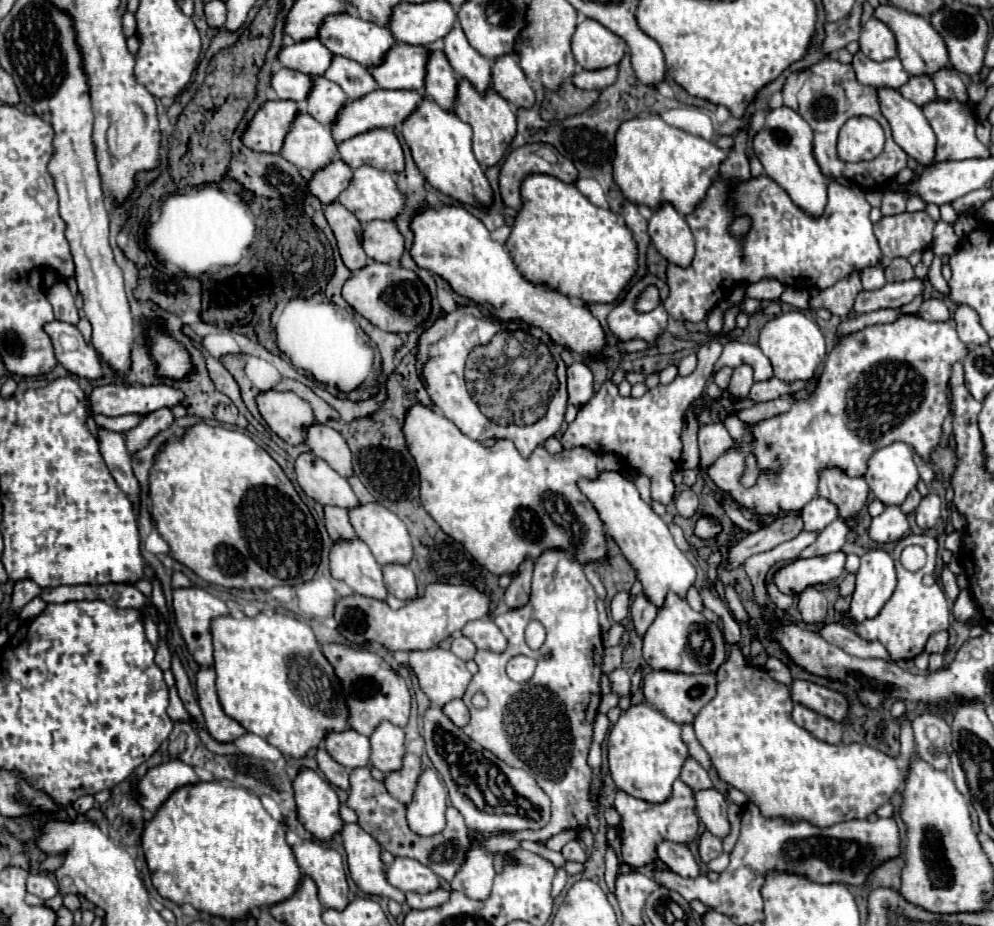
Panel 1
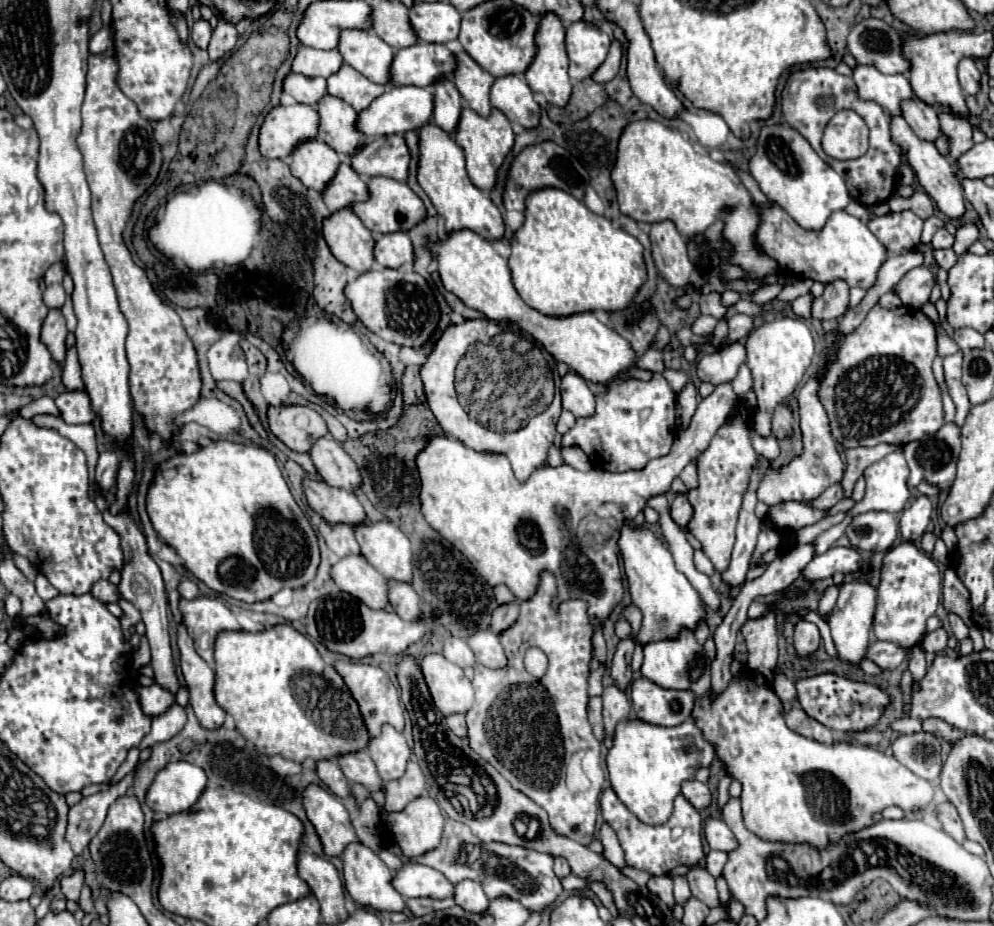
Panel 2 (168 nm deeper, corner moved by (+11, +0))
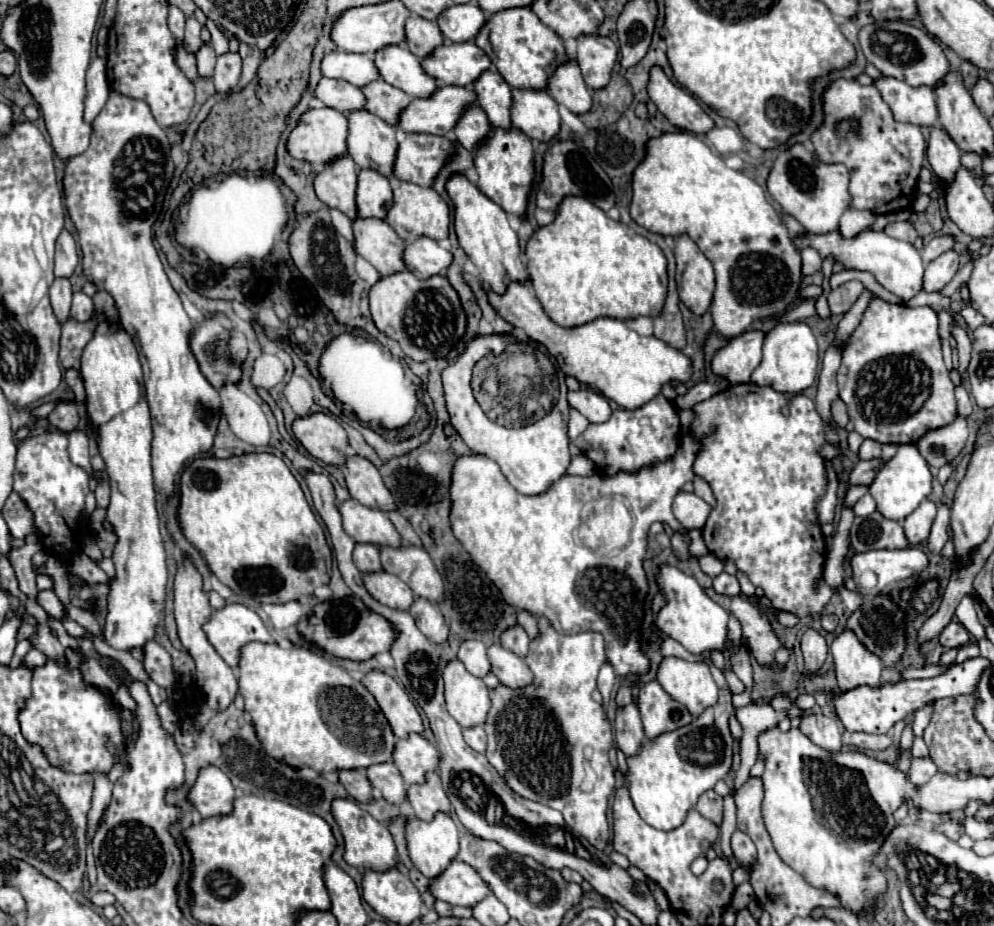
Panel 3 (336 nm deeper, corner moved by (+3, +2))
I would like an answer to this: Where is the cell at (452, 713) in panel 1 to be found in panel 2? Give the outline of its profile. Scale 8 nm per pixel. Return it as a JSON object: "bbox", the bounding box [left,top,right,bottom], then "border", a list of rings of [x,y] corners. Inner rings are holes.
{"bbox":[445,714,467,736],"border":[[[453,714],[453,716],[445,716],[447,726],[457,734],[457,736],[467,736],[467,726],[465,726],[465,714]]]}

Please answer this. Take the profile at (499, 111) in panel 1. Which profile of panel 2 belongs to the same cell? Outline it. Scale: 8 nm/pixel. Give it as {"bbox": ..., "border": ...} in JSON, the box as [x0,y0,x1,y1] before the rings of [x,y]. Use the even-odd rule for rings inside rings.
{"bbox":[455,108,513,192],"border":[[[463,108],[459,124],[455,128],[455,140],[465,152],[467,174],[469,174],[471,182],[477,188],[489,192],[495,186],[495,176],[497,176],[497,170],[499,170],[503,158],[507,156],[507,152],[513,146],[513,130],[509,126],[507,116],[501,110],[493,108],[491,116],[483,118],[483,116],[477,116],[477,112],[473,112],[471,108]]]}

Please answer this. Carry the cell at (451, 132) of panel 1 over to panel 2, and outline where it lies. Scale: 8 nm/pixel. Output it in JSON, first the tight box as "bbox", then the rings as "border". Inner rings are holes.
{"bbox":[417,124,505,240],"border":[[[429,124],[429,128],[419,128],[419,166],[417,166],[417,182],[431,198],[437,212],[445,218],[447,232],[469,228],[487,240],[501,238],[505,232],[505,224],[499,208],[491,202],[489,194],[477,188],[465,170],[465,152],[455,142],[451,134],[447,134],[437,124]]]}

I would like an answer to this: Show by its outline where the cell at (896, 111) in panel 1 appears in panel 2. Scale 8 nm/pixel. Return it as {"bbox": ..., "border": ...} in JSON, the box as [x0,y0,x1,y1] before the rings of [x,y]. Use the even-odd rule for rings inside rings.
{"bbox":[891,116,965,220],"border":[[[891,116],[891,136],[893,136],[893,142],[905,152],[905,158],[911,164],[911,168],[915,170],[921,186],[935,200],[939,210],[949,218],[955,218],[955,220],[961,218],[965,212],[965,196],[963,196],[963,188],[961,188],[959,180],[955,178],[955,172],[953,172],[951,164],[947,162],[947,158],[941,156],[937,152],[935,144],[929,144],[929,140],[917,140],[917,134],[909,128],[909,124],[905,124],[903,116]]]}

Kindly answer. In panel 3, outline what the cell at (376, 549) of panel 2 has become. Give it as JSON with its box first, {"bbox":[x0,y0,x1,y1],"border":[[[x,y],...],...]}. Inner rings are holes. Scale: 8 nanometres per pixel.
{"bbox":[379,544,445,604],"border":[[[403,544],[399,548],[383,546],[379,548],[383,570],[399,576],[419,598],[425,598],[433,604],[441,604],[445,594],[441,574],[433,566],[429,554],[423,548]]]}

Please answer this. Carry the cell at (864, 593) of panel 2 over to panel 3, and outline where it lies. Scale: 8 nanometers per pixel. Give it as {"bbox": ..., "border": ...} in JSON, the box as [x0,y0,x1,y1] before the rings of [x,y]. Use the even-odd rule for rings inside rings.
{"bbox":[831,630,881,692],"border":[[[843,630],[831,644],[835,660],[835,678],[839,692],[853,690],[857,686],[881,684],[881,660],[873,656],[851,630]]]}

